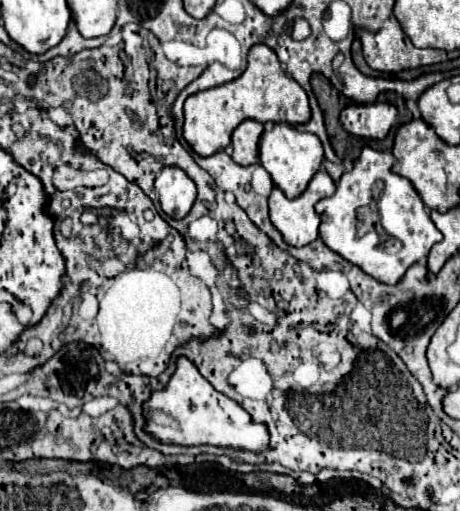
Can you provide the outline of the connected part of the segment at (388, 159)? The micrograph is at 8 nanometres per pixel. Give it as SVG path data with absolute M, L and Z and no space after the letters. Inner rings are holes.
M363 147L361 149L361 155L359 159L355 161L353 169L343 173L343 177L337 181L337 193L331 195L331 197L325 197L321 199L317 205L315 205L315 211L317 215L321 217L321 225L319 225L319 237L321 241L335 253L339 253L343 259L347 259L349 263L357 265L361 271L365 271L367 275L371 275L373 279L377 279L379 283L385 283L385 285L395 285L403 273L421 259L421 253L415 255L415 251L411 251L411 255L407 251L401 251L403 243L395 238L394 242L389 242L383 251L381 249L381 243L375 235L367 233L365 237L357 237L357 217L355 217L355 209L357 207L363 207L363 205L369 205L371 203L371 187L373 183L383 175L387 177L391 167L395 163L395 157L391 155L391 151L377 151L371 149L371 147ZM399 251L401 251L401 261L399 261Z

